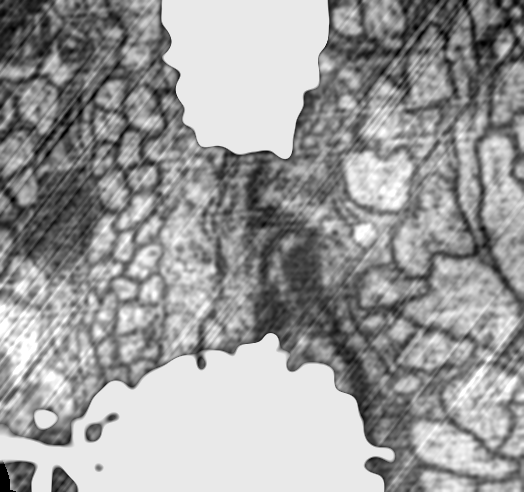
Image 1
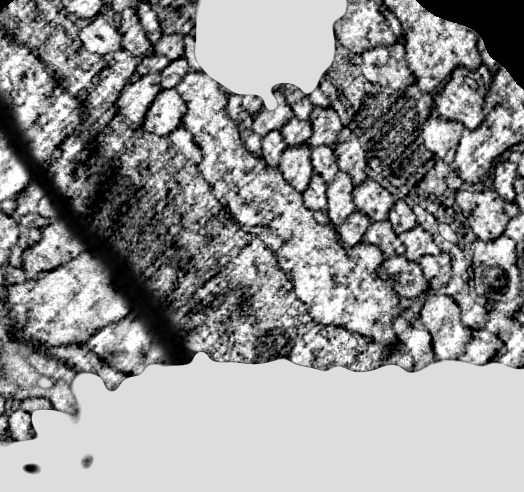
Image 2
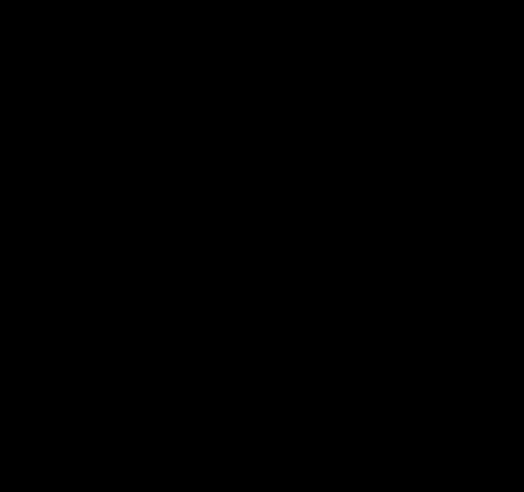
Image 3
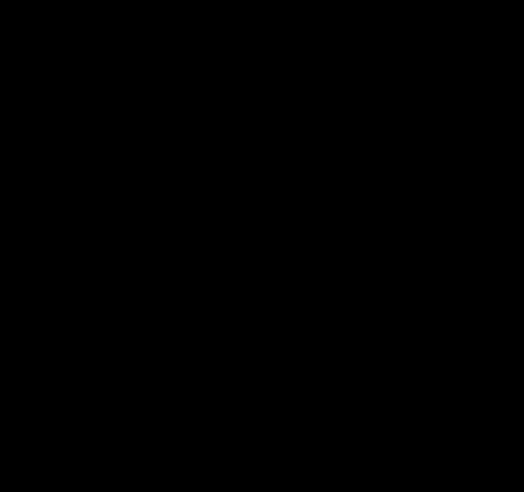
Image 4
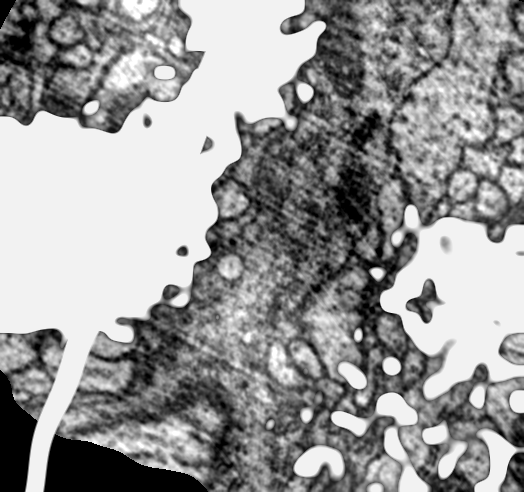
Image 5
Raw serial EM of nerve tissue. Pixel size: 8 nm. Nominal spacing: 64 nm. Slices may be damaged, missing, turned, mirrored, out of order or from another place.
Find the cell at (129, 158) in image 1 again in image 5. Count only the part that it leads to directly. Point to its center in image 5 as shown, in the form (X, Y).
(488, 163)

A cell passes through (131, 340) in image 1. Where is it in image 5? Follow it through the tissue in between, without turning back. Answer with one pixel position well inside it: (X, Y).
(391, 333)

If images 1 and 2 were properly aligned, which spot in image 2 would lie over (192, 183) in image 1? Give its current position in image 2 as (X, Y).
(310, 252)

